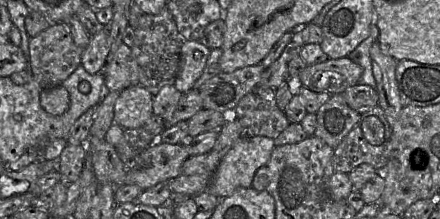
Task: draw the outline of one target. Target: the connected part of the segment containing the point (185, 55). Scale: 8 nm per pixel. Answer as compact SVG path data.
M185 41L180 58L180 67L174 86L186 93L193 89L193 85L202 75L210 56L211 49L199 41Z

